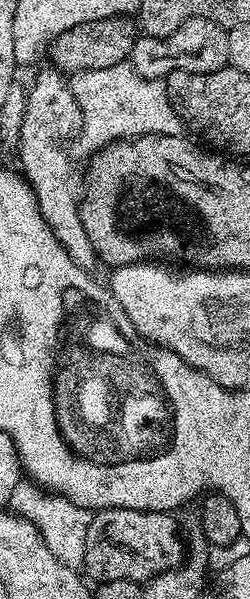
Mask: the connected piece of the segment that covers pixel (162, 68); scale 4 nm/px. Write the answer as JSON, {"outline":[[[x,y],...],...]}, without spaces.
{"outline":[[[188,19],[162,39],[150,35],[138,38],[133,46],[131,66],[135,73],[148,79],[164,80],[165,76],[176,71],[190,71],[191,73],[211,73],[218,71],[229,63],[229,31],[215,25],[215,21],[206,19]]]}

